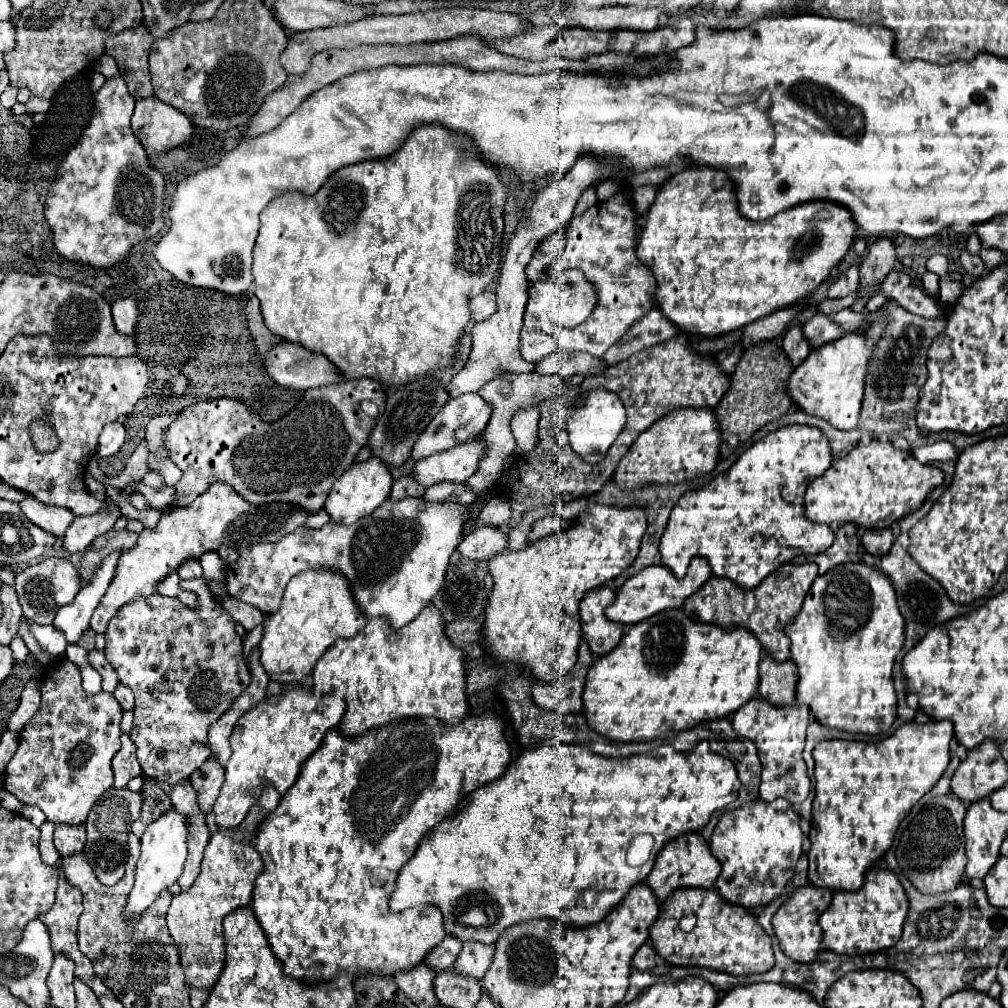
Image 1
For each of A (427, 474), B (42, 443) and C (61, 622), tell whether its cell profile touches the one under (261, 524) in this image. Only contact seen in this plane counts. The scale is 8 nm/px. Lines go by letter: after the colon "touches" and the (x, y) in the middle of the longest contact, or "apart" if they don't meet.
A: apart
B: apart
C: touches (106, 590)

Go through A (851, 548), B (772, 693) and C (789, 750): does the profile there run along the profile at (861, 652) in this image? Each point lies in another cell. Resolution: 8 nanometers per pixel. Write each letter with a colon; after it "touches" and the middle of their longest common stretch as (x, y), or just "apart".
A: touches (838, 565)
B: touches (796, 679)
C: touches (807, 707)

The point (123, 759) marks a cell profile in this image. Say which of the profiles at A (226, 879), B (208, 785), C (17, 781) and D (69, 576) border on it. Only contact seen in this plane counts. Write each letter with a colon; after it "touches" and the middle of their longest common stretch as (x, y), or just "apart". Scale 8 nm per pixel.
A: apart
B: apart
C: touches (113, 758)
D: apart

